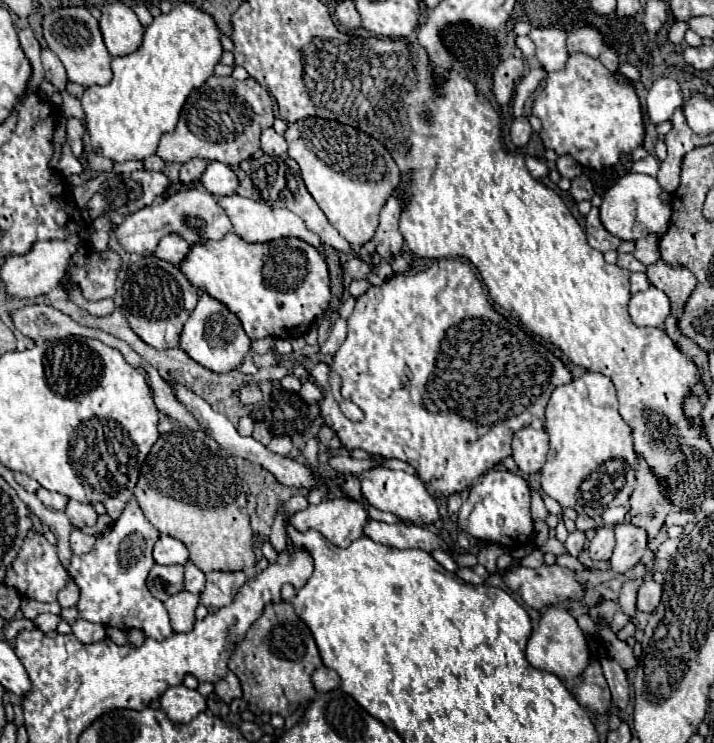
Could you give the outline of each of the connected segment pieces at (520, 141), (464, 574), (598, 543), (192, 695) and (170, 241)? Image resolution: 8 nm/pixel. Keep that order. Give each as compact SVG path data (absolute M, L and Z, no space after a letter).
M523 116L523 118L515 118L513 120L513 124L511 124L511 140L513 140L513 144L515 146L525 146L527 142L529 142L529 138L531 138L531 124L529 124L529 120Z
M479 564L475 568L461 568L457 574L469 584L483 584L487 580L487 576L489 576L489 572Z
M597 528L595 538L591 540L589 552L593 560L609 560L615 548L615 538L613 538L613 530L611 528Z
M183 684L171 686L161 696L161 708L165 710L167 718L175 724L187 724L197 714L207 710L205 698L197 690L189 690Z
M171 234L171 236L161 238L161 242L155 250L155 256L161 258L161 260L171 262L173 266L179 266L185 260L185 256L189 254L189 248L191 246L183 238L179 238L177 234Z

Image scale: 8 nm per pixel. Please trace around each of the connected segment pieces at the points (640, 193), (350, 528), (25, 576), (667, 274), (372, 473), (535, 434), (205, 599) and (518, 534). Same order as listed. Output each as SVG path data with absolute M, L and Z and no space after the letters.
M625 174L615 186L607 190L601 204L601 222L603 226L621 240L641 240L649 234L663 234L669 228L671 220L671 202L661 198L661 186L657 178L647 174Z
M349 496L323 500L317 506L295 512L291 518L297 530L317 530L335 546L349 546L355 538L361 538L367 522L369 514L365 502Z
M31 534L29 538L25 538L19 558L13 562L13 568L7 572L5 584L17 588L21 596L31 600L39 600L39 602L57 600L57 592L67 584L67 570L57 558L57 546L49 544L43 534Z
M663 260L651 264L647 268L647 276L653 286L657 286L659 290L663 290L669 296L671 314L675 320L679 320L683 316L683 306L685 306L687 298L695 290L697 278L685 268L667 266Z
M373 468L369 472L361 474L361 492L367 498L367 502L383 512L391 512L399 516L403 522L413 522L419 526L427 526L439 518L439 506L437 498L433 498L421 478L411 476L403 470L389 470L389 468Z
M523 428L513 438L513 460L523 474L537 474L547 458L549 436L545 430Z
M239 570L239 572L209 572L207 574L207 586L203 594L199 596L199 602L203 606L229 606L235 598L235 594L241 590L241 586L249 580L249 576Z
M501 466L489 470L469 488L469 496L459 510L459 526L463 532L485 542L493 542L505 548L523 546L533 534L529 482L523 476L511 474Z

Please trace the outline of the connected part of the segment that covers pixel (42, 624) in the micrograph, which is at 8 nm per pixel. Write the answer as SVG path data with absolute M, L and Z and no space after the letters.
M41 614L41 616L35 618L35 622L37 622L37 626L39 626L45 634L49 634L49 632L53 632L53 630L57 628L59 618L57 618L55 614Z

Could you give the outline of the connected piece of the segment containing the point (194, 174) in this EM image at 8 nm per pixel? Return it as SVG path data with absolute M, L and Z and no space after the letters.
M199 158L185 162L185 164L181 166L181 172L179 172L179 176L181 176L181 182L189 184L189 182L195 182L195 180L199 180L199 178L203 176L203 172L205 172L207 164L209 164L207 160L199 160Z

